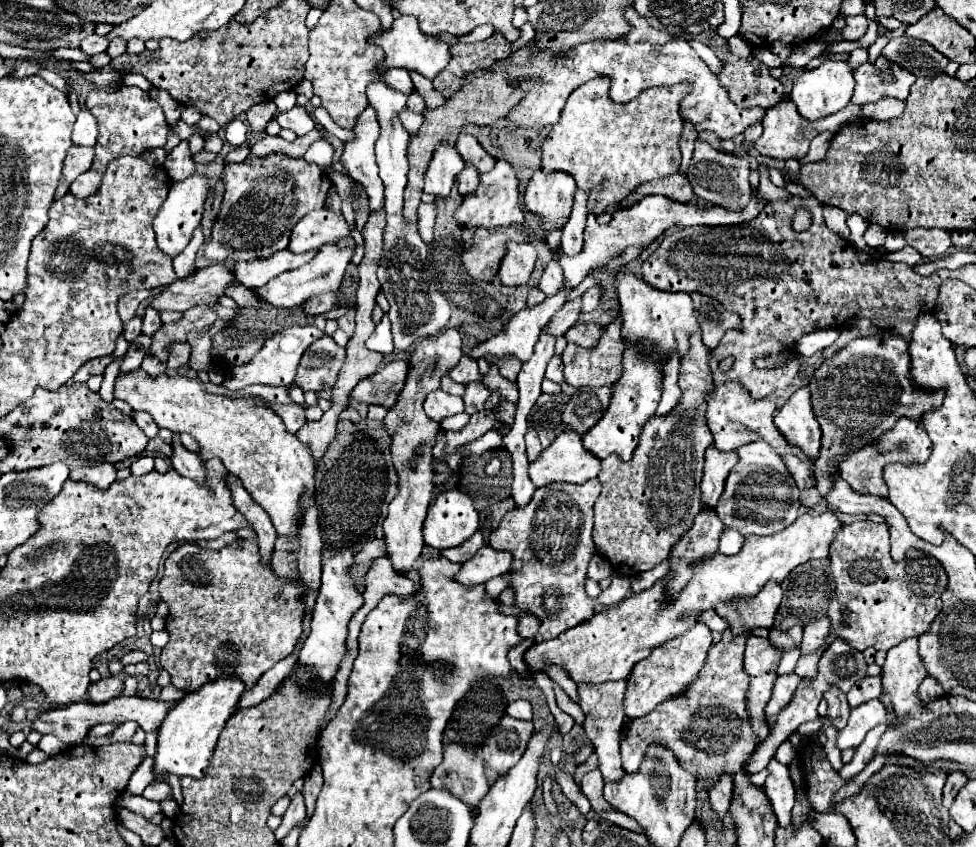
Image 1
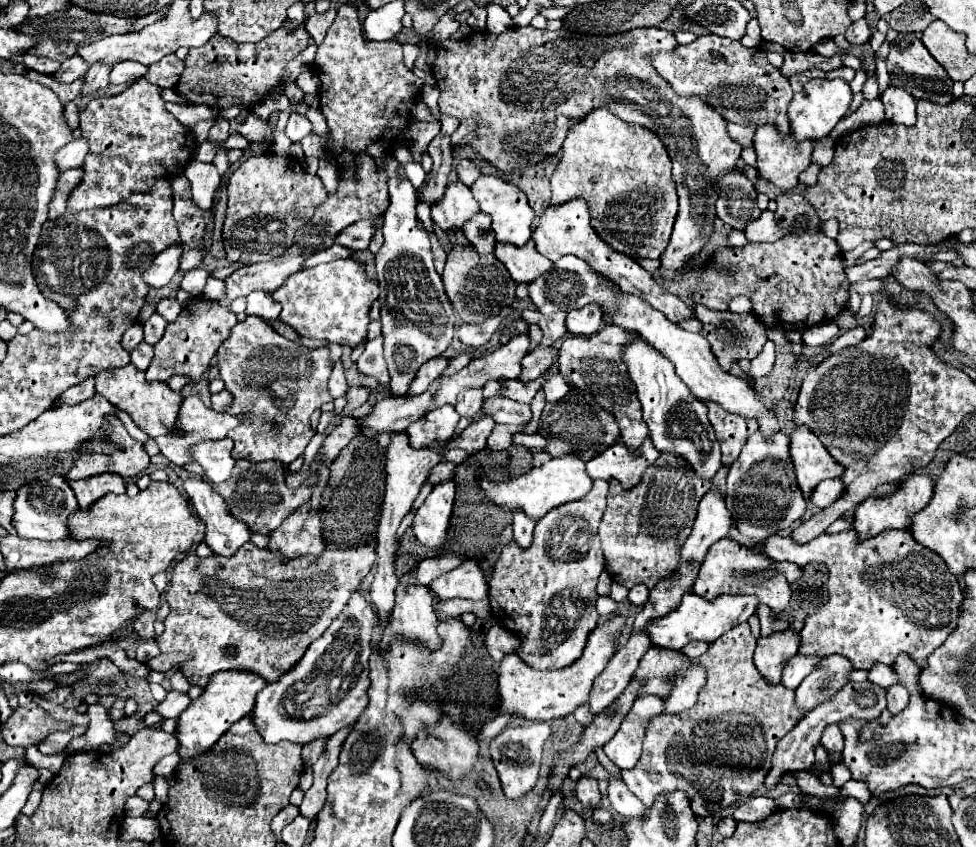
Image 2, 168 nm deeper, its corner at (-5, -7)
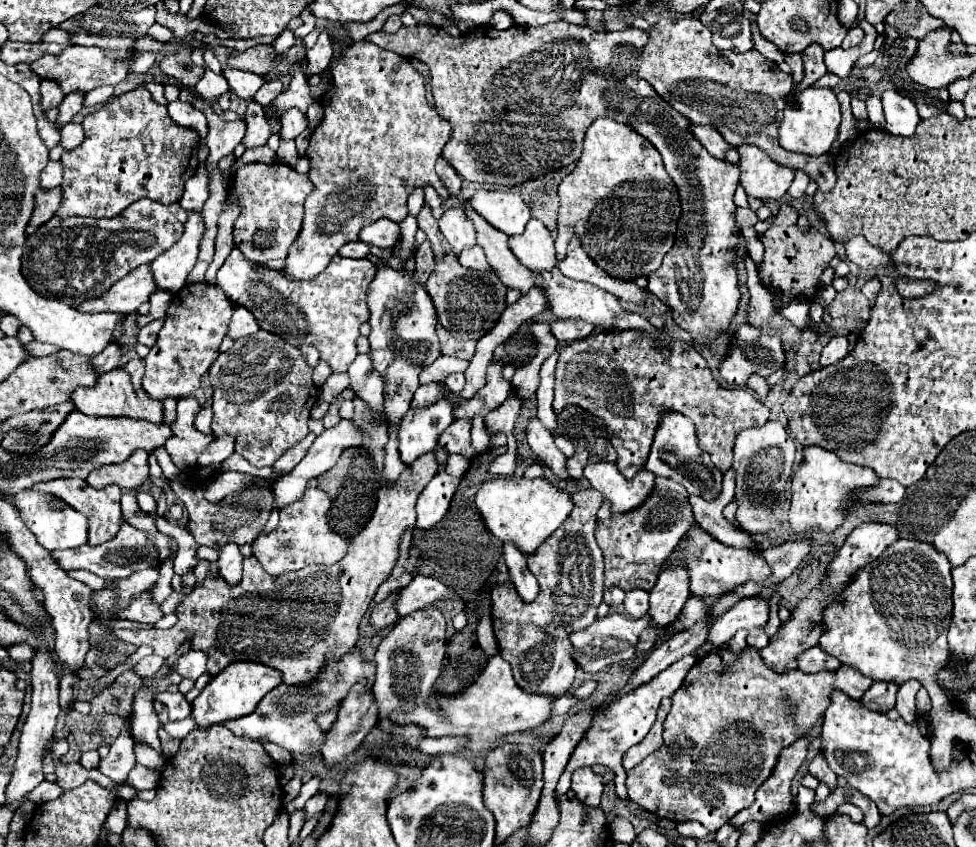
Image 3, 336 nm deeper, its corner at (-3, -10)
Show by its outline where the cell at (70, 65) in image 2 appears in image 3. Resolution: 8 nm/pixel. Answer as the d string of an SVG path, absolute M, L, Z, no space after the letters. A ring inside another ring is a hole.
M43 80L41 82L41 96L43 96L43 108L49 110L49 108L61 104L61 100L65 98L65 92L61 90L61 84L59 82Z

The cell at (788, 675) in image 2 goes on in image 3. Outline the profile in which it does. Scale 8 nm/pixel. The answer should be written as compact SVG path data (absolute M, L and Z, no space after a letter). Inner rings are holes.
M809 648L805 652L801 652L797 656L797 668L805 674L815 674L815 672L821 672L821 670L839 670L837 666L841 666L841 662L837 662L837 658L825 654L821 648Z

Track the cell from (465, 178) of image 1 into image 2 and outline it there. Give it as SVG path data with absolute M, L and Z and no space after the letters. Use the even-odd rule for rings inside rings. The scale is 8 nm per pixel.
M479 213L471 221L467 221L463 225L463 233L475 251L493 253L497 241L495 241L495 233L491 231L491 219L485 213Z

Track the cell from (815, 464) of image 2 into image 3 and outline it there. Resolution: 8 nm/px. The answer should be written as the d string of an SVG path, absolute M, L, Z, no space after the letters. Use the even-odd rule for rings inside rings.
M805 446L803 460L799 462L791 480L789 524L793 532L833 532L841 524L845 510L853 506L849 502L853 488L875 486L877 482L879 478L873 474L873 470L859 464L847 464L837 454L819 446Z

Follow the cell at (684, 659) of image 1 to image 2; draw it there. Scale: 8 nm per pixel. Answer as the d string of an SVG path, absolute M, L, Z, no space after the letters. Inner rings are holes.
M691 667L685 673L677 673L673 679L673 689L665 697L667 713L681 713L693 707L703 685L705 685L703 667Z

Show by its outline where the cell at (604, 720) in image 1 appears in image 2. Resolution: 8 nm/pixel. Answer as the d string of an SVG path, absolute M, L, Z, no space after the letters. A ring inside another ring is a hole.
M611 777L607 793L609 793L611 809L617 811L621 817L625 817L625 819L641 819L643 817L645 805L635 795L631 795L631 791L627 791L627 785L621 779Z

